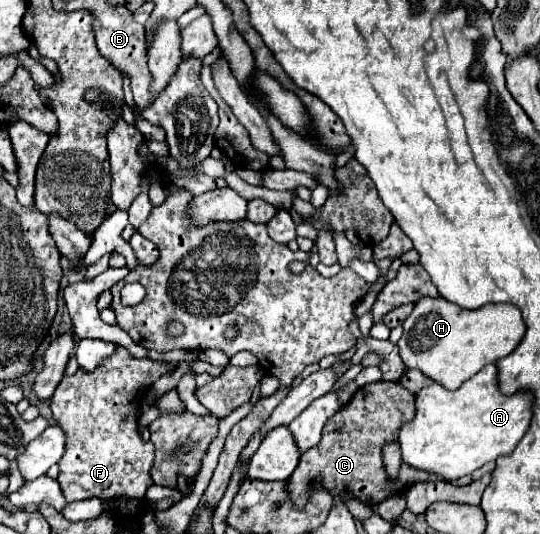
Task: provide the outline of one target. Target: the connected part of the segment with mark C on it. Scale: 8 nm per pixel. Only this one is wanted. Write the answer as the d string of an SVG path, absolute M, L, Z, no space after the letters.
M377 381L359 387L357 395L353 395L347 405L343 405L331 419L327 419L319 445L301 455L299 465L293 471L291 483L287 487L293 503L297 503L297 507L305 505L311 491L309 485L317 473L323 475L323 485L331 491L335 503L341 503L341 493L351 491L359 501L375 505L381 503L387 495L395 491L405 491L417 481L433 481L433 475L427 475L425 471L415 471L409 465L401 465L397 481L389 481L385 477L381 447L385 441L397 441L399 427L405 421L413 419L413 411L413 395L399 383Z

